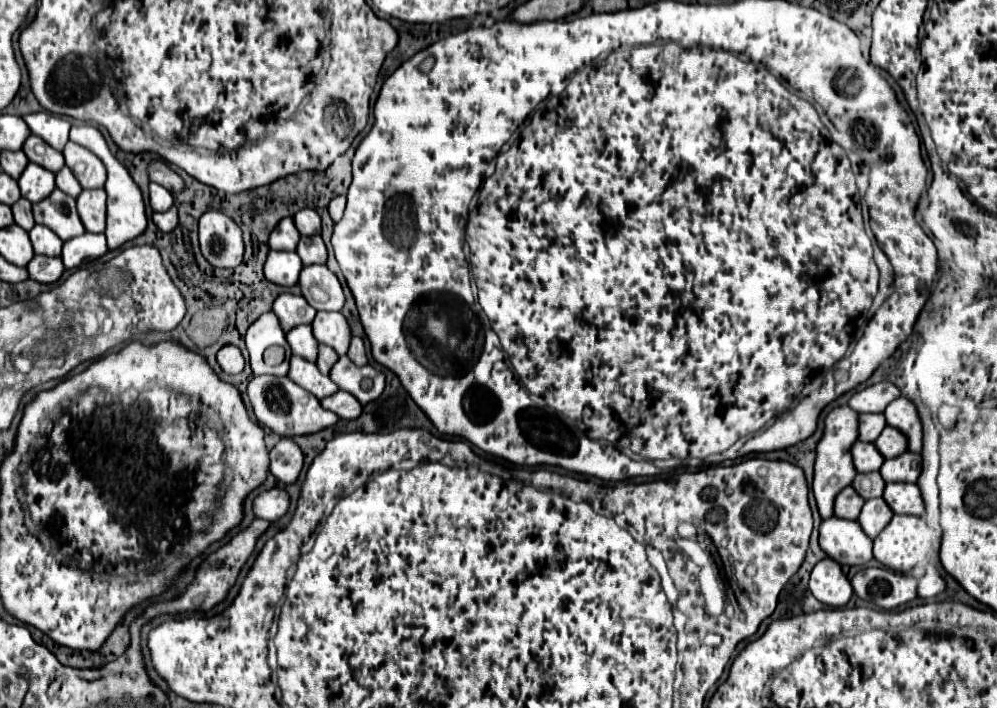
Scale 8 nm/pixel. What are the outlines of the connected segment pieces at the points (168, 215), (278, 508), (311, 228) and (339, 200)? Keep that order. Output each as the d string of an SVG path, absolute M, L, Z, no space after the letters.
M172 205L172 207L170 207L168 211L164 211L164 213L154 213L152 219L154 219L154 223L158 225L160 231L170 233L170 231L178 225L178 211L176 211L176 207Z
M272 487L264 493L260 493L254 503L252 503L252 511L258 519L266 519L266 521L276 521L280 519L286 511L288 511L288 505L290 505L290 499L288 499L288 493L278 489L278 487Z
M302 209L294 215L300 235L320 235L320 215L314 209Z
M336 195L336 197L330 201L330 205L328 205L328 211L330 211L330 217L332 217L332 221L338 221L338 219L342 219L344 207L346 207L346 197L344 197L344 195Z

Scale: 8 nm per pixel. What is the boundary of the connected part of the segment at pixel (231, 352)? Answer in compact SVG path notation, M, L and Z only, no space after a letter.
M224 345L218 351L218 365L222 367L224 373L228 375L238 375L244 369L244 357L238 347L234 345Z

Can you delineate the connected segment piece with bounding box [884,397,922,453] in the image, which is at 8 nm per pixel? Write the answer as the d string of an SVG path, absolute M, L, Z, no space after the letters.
M906 397L894 399L886 407L884 417L890 427L896 427L906 435L910 451L914 451L914 453L922 451L922 425L920 425L916 407Z

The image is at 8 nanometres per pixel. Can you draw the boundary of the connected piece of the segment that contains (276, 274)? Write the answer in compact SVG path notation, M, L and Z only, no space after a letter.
M270 251L264 263L266 279L282 287L296 285L300 271L302 271L302 261L294 251Z

